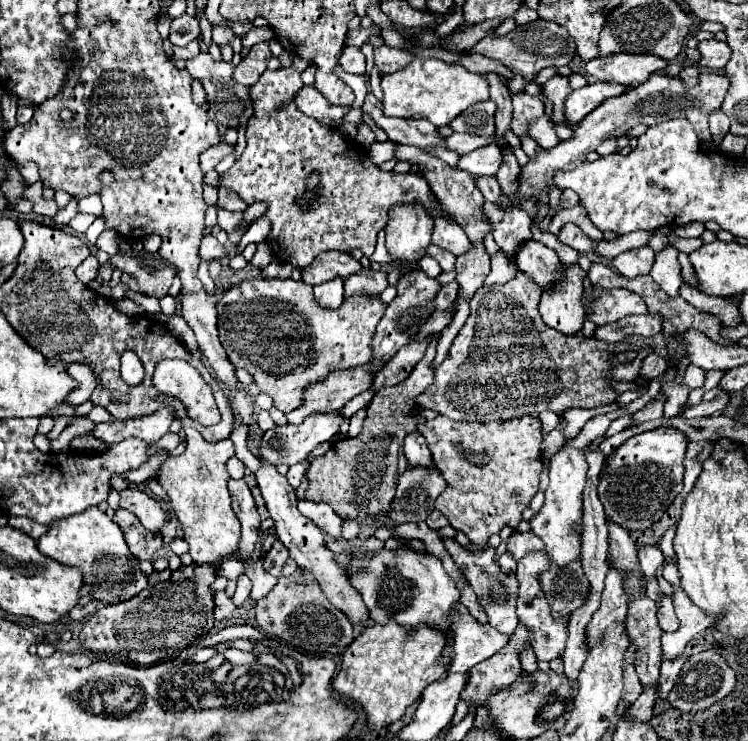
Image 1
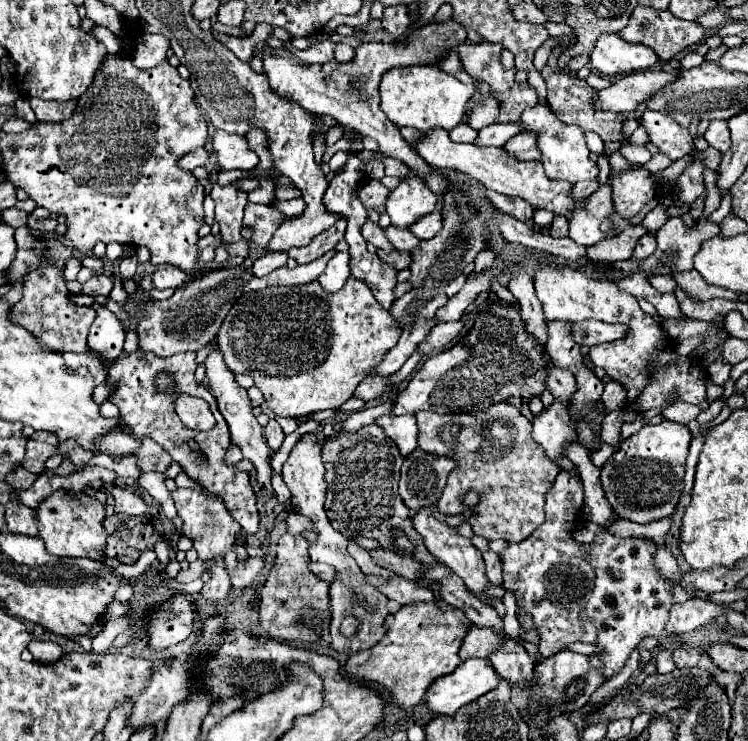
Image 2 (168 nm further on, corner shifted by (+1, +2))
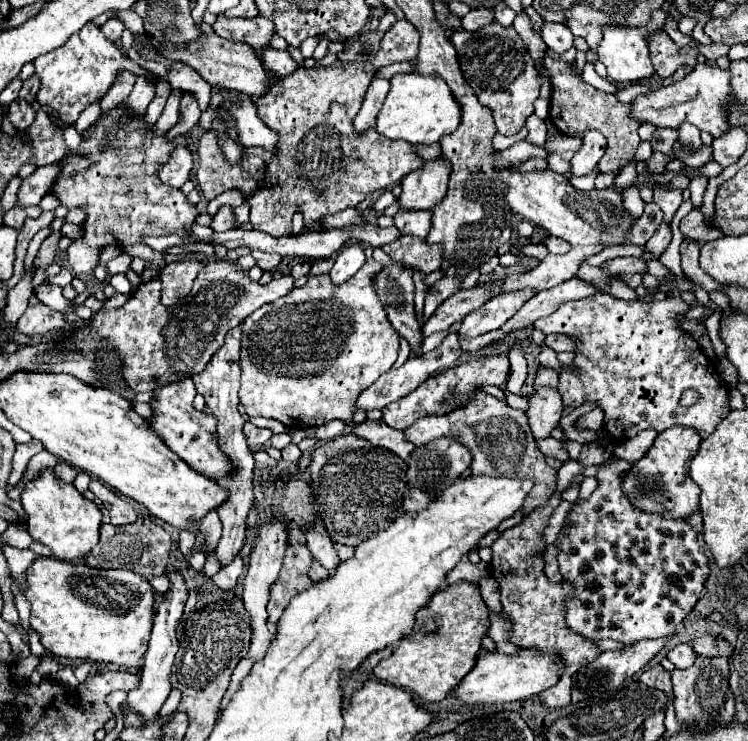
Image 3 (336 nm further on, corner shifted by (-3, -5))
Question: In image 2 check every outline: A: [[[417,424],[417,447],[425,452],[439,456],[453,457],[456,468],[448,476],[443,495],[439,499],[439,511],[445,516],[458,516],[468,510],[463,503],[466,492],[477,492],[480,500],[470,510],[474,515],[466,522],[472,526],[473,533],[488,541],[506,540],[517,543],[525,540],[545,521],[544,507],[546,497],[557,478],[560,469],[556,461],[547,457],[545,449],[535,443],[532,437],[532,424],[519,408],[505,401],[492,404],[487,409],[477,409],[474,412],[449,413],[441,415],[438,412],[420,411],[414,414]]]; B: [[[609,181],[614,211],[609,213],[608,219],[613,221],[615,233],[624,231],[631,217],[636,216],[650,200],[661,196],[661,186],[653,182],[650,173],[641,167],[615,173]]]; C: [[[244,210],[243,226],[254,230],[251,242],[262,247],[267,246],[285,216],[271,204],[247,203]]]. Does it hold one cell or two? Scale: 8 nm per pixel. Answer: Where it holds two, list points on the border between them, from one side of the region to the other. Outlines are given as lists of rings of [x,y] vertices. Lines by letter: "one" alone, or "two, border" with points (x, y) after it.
A: one
B: one
C: one

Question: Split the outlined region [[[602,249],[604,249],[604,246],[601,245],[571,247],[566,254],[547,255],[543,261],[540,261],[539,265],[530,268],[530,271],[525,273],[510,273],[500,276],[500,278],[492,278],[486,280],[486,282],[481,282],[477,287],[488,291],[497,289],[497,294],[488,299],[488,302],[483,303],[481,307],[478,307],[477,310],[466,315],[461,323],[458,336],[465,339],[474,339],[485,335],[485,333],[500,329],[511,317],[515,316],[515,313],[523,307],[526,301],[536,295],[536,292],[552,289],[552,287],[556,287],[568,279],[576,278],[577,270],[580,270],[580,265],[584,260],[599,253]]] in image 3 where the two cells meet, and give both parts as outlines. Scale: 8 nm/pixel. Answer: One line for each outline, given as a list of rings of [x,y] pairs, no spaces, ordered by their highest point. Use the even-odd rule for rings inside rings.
[[[601,245],[571,247],[566,254],[549,254],[535,268],[525,273],[510,273],[500,278],[481,282],[477,287],[492,291],[497,289],[499,295],[532,289],[540,292],[552,289],[560,283],[576,278],[580,265],[590,256],[604,249]]]
[[[523,289],[504,295],[497,293],[477,310],[466,315],[461,323],[458,336],[474,339],[500,329],[534,295],[536,295],[536,291],[532,291],[532,289]]]

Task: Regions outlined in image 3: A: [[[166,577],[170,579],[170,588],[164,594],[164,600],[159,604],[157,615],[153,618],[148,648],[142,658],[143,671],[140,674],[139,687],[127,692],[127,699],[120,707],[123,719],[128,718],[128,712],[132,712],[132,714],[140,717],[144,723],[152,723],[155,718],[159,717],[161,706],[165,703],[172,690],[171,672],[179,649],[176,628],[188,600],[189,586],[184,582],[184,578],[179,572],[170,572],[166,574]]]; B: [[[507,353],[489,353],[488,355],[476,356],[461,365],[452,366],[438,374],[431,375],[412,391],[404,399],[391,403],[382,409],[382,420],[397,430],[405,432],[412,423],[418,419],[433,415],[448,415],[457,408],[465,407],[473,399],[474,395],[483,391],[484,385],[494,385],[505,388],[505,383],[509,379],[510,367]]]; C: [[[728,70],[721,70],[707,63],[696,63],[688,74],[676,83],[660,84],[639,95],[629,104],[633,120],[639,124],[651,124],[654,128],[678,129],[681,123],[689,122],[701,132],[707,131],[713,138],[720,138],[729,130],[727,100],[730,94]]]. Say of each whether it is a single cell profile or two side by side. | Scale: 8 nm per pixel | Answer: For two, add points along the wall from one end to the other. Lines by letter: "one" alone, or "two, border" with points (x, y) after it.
A: one
B: one
C: one

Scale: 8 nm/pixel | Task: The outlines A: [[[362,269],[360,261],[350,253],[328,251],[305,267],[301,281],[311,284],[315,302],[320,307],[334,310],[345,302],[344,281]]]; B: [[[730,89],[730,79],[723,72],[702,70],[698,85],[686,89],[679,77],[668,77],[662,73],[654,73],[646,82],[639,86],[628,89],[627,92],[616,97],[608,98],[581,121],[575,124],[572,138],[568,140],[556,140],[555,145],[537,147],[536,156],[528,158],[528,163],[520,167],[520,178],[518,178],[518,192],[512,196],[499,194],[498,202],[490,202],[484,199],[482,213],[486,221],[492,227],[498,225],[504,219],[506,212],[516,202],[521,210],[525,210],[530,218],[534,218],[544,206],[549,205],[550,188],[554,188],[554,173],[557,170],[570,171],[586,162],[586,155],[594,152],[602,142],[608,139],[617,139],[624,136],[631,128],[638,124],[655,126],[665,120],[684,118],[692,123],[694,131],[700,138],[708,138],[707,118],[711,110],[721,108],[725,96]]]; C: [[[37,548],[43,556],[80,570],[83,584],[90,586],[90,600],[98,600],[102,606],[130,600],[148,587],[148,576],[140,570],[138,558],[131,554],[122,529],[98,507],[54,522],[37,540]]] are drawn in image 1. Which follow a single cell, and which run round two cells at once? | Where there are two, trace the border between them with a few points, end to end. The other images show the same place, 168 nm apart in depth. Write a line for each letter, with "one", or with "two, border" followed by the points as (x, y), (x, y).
A: two, border (343, 281), (339, 277), (334, 277), (313, 287)
B: one
C: one

